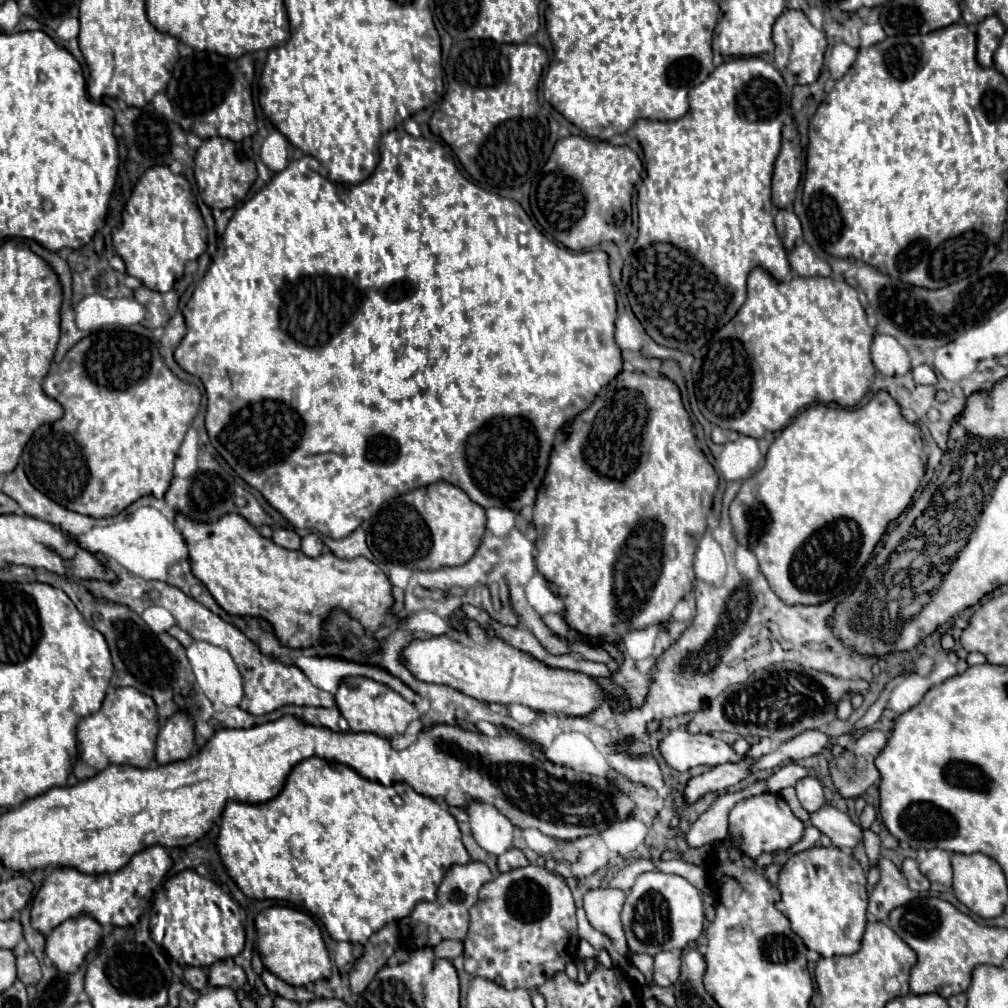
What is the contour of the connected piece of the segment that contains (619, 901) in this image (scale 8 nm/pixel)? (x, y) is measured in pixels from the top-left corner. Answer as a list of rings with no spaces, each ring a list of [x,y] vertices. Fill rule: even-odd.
[[[598,888],[590,890],[584,896],[584,910],[588,922],[606,934],[616,944],[624,944],[626,936],[620,922],[620,912],[624,904],[624,894],[614,888]]]

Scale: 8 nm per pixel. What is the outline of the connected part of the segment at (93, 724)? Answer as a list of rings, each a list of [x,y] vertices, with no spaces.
[[[108,688],[102,708],[80,720],[76,737],[79,758],[74,766],[74,776],[86,780],[102,772],[110,764],[130,764],[136,768],[148,768],[154,762],[156,736],[160,726],[156,704],[150,696],[138,692],[136,688]]]

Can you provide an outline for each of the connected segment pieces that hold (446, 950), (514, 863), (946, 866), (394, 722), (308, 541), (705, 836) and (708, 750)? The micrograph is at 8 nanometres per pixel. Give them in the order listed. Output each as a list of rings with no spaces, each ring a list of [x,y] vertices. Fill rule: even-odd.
[[[444,940],[440,942],[436,948],[436,958],[446,958],[446,960],[454,960],[458,956],[462,956],[464,952],[464,944],[460,940]]]
[[[510,848],[508,852],[504,852],[504,854],[498,856],[498,870],[500,870],[500,872],[510,872],[510,870],[514,870],[514,868],[528,866],[528,864],[530,864],[530,862],[526,860],[524,852],[518,850],[518,848]]]
[[[928,850],[926,856],[920,860],[920,872],[928,876],[930,882],[940,882],[950,886],[952,884],[952,866],[950,866],[950,854],[944,850]]]
[[[350,676],[342,680],[338,688],[338,710],[348,720],[352,732],[372,732],[384,738],[404,734],[408,724],[420,718],[412,702],[404,700],[398,692],[394,692],[386,684],[380,684],[364,676]]]
[[[308,534],[306,538],[302,538],[302,552],[306,556],[320,556],[322,552],[322,540],[318,534]]]
[[[756,780],[738,792],[726,792],[718,796],[716,802],[710,804],[710,808],[692,824],[690,832],[686,834],[688,846],[696,848],[696,846],[706,846],[714,840],[724,840],[728,834],[728,810],[736,802],[764,794],[764,792],[768,792],[766,780]]]
[[[684,728],[670,730],[658,744],[660,756],[678,772],[686,772],[696,766],[718,766],[728,760],[736,760],[736,752],[710,734],[690,734]]]

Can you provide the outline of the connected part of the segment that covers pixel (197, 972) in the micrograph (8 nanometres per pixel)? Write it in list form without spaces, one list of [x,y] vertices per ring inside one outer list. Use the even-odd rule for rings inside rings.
[[[188,966],[184,970],[184,978],[188,980],[188,984],[194,988],[194,990],[204,990],[208,986],[208,972],[206,968],[194,968],[194,966]]]

